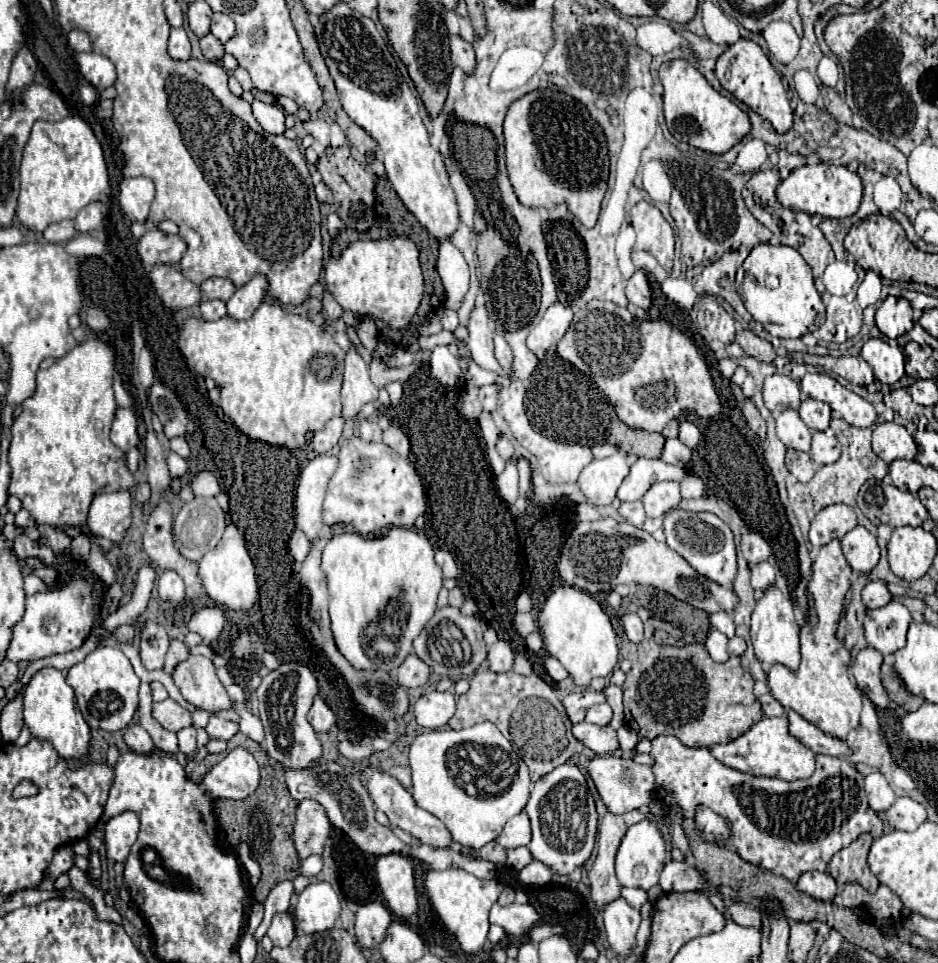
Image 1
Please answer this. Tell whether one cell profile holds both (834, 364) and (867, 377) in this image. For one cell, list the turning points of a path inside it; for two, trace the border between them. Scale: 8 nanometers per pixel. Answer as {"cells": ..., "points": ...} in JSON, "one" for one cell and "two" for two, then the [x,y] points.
{"cells":"one","points":[[867,374]]}

